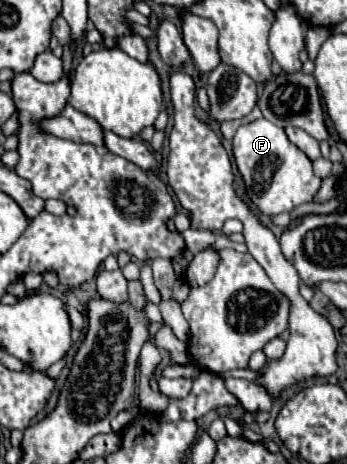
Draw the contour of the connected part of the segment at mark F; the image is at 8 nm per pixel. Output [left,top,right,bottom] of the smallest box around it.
[232,118,322,216]

